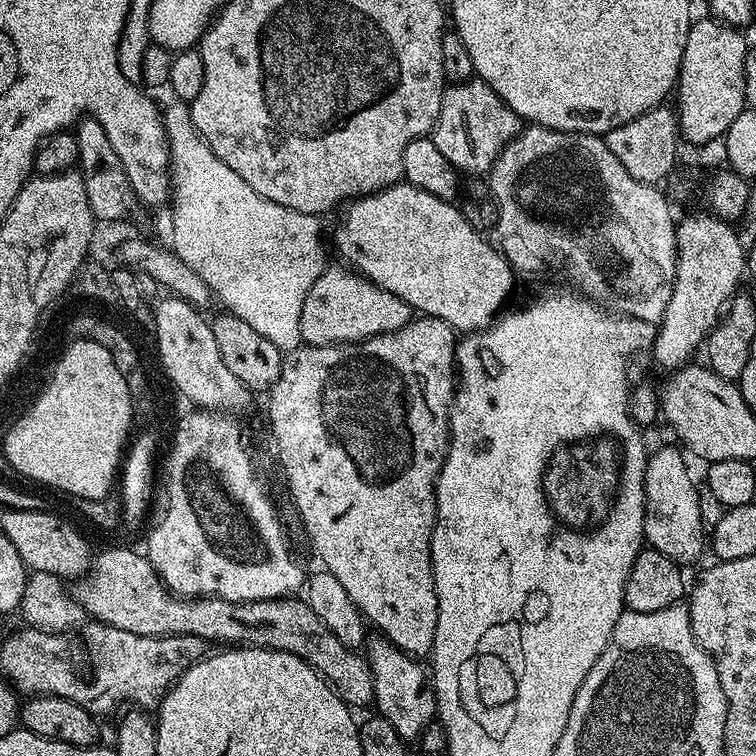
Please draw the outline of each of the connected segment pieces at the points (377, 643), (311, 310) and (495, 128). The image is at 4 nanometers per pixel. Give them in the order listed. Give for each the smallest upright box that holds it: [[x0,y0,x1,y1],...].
[[366,638,437,742],[300,267,414,345],[430,78,521,174]]

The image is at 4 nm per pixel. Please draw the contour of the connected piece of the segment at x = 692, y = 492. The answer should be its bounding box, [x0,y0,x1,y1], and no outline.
[644,448,706,566]

